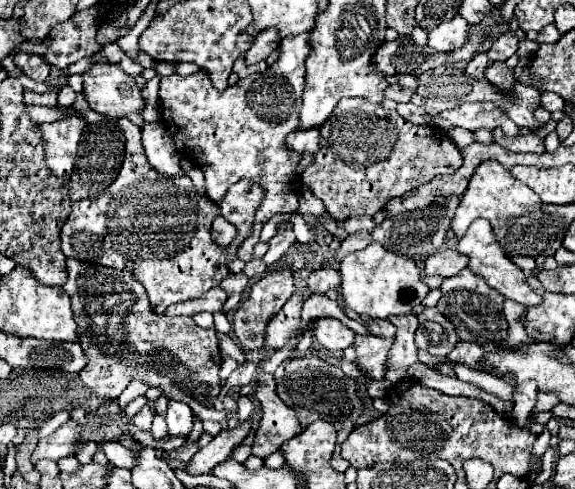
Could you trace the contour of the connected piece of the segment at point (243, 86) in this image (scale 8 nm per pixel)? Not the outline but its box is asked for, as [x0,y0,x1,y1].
[158,31,310,263]

